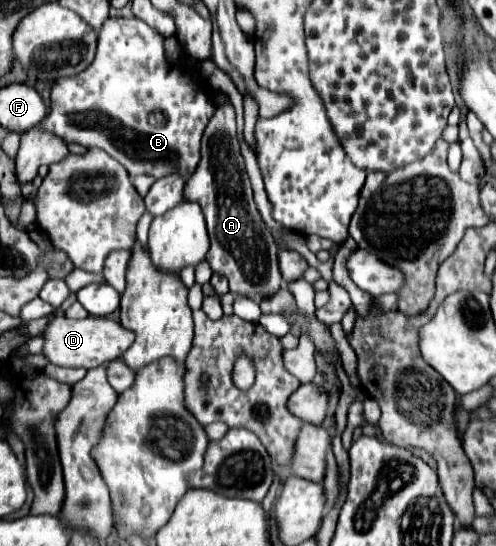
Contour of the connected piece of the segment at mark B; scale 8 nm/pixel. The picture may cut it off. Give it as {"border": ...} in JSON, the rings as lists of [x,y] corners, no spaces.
{"border":[[[109,16],[103,26],[101,26],[101,32],[99,32],[99,46],[97,46],[97,58],[95,62],[75,74],[75,76],[67,76],[67,78],[59,78],[55,80],[53,88],[51,88],[51,106],[49,106],[49,112],[45,116],[45,120],[41,120],[39,128],[41,132],[51,132],[55,136],[59,136],[65,144],[81,144],[85,148],[101,148],[105,150],[111,158],[115,158],[119,164],[123,164],[123,168],[129,172],[129,176],[141,176],[141,174],[147,174],[147,176],[153,176],[155,180],[163,178],[163,176],[169,176],[169,174],[175,174],[179,172],[185,180],[189,180],[193,176],[193,172],[197,170],[197,164],[201,160],[201,138],[203,138],[203,132],[209,124],[209,120],[213,118],[217,106],[211,102],[209,94],[207,94],[209,86],[201,80],[195,80],[191,78],[183,68],[171,64],[165,56],[165,38],[151,26],[147,26],[143,20],[139,18],[125,18],[125,16]]]}

